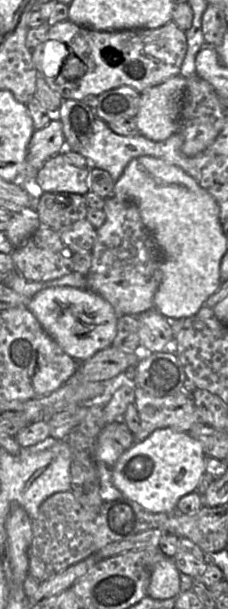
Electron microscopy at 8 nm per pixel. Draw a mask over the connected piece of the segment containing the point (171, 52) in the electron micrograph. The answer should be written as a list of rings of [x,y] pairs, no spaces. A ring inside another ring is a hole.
[[[67,19],[50,26],[44,40],[31,51],[37,78],[44,78],[62,99],[83,100],[87,95],[98,96],[120,86],[131,86],[141,93],[179,75],[187,51],[187,39],[185,32],[172,20],[156,29],[97,31]],[[69,52],[81,63],[79,76],[72,80],[59,74]]]

